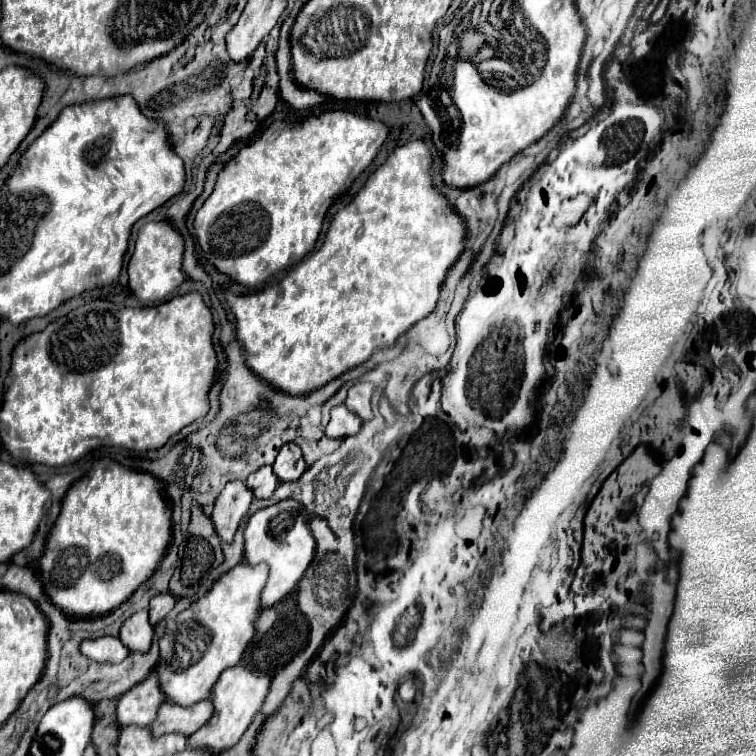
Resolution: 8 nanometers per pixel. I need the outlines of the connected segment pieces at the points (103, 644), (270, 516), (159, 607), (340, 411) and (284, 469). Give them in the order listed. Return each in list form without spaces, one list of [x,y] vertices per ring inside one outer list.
[[[100,636],[94,640],[82,642],[82,654],[96,662],[112,662],[118,664],[128,656],[128,648],[120,642],[118,636]]]
[[[282,500],[278,504],[256,510],[246,524],[244,530],[244,562],[260,564],[266,562],[270,568],[266,588],[260,596],[260,606],[270,608],[280,598],[296,588],[302,574],[310,566],[316,550],[316,540],[308,528],[308,514],[304,506],[296,500]]]
[[[162,592],[156,594],[150,600],[150,624],[158,624],[162,618],[166,618],[166,614],[174,608],[176,598],[170,592]]]
[[[340,404],[332,408],[332,418],[326,426],[326,434],[330,438],[346,438],[356,434],[360,426],[362,426],[362,420],[358,420],[358,414],[354,414],[354,410],[350,410],[348,406]]]
[[[294,442],[284,444],[274,462],[274,474],[280,478],[280,482],[292,482],[300,478],[304,470],[306,470],[306,462],[302,458],[302,452],[298,450],[298,444]]]

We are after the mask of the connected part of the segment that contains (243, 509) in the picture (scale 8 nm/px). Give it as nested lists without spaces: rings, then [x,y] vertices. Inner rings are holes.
[[[242,480],[228,482],[226,488],[216,498],[212,522],[216,526],[218,536],[224,542],[232,542],[230,538],[234,538],[234,532],[236,532],[242,516],[248,512],[252,498],[254,498],[254,492]]]

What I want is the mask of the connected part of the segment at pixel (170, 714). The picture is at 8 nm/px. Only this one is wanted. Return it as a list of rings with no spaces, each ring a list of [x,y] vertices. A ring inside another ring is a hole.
[[[202,700],[194,706],[178,706],[164,702],[158,708],[156,720],[150,724],[150,732],[154,738],[166,732],[178,732],[190,736],[194,730],[200,730],[210,720],[212,714],[214,714],[214,706],[210,700]]]

